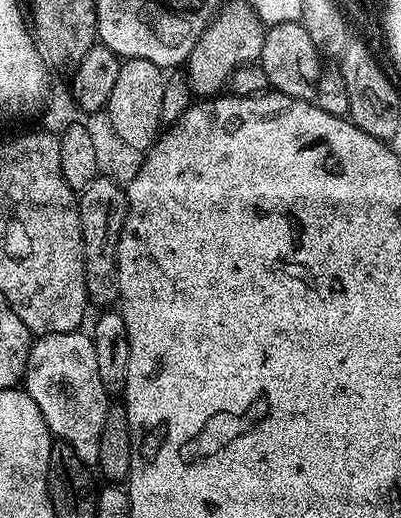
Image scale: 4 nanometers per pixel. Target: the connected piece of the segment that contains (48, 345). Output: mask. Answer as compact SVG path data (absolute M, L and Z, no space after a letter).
M73 330L35 337L26 365L24 389L36 400L36 408L40 408L51 435L67 442L82 462L94 468L100 456L100 432L104 432L108 395L104 384L100 384L93 337L82 333Z

